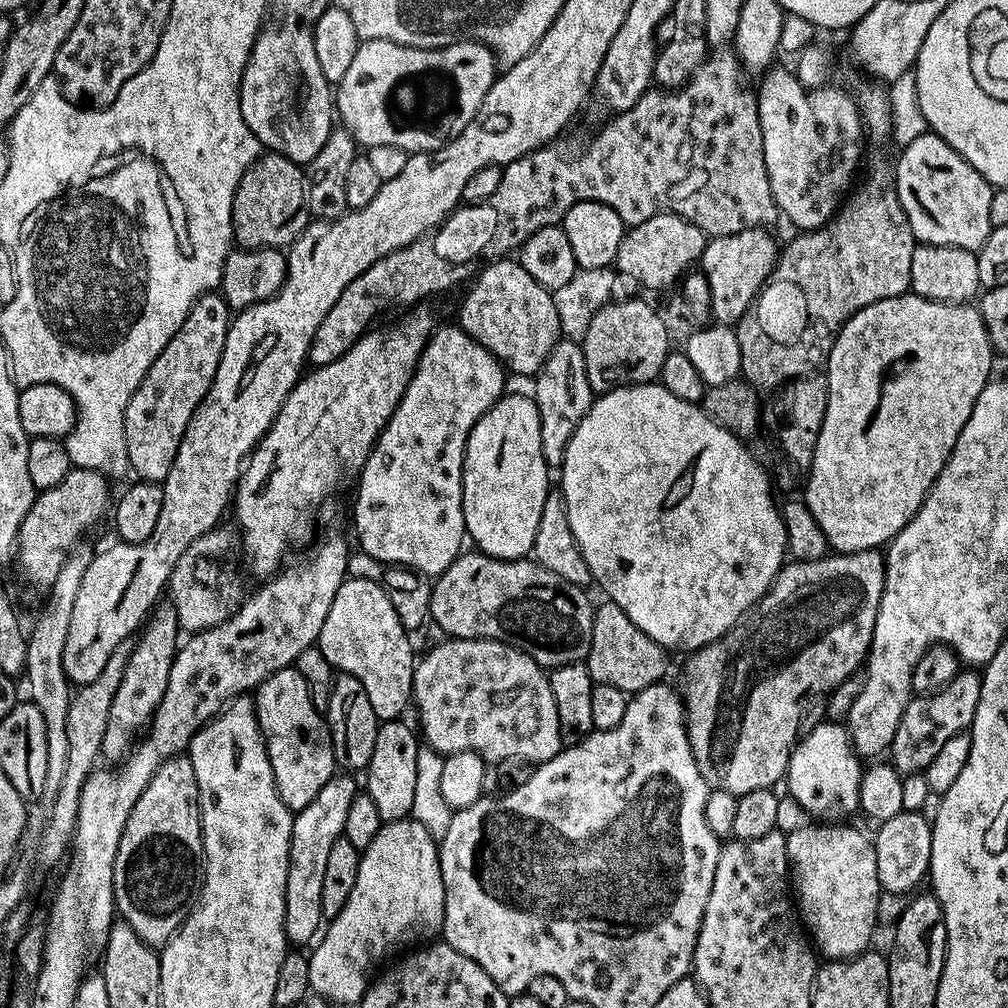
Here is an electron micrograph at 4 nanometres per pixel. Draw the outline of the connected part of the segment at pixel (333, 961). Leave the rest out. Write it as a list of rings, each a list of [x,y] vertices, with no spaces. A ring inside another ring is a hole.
[[[405,818],[381,823],[378,834],[374,834],[374,842],[363,849],[358,879],[354,882],[354,890],[350,890],[350,898],[346,898],[346,906],[342,906],[340,913],[323,929],[318,943],[311,949],[313,952],[308,956],[310,989],[315,995],[317,992],[322,999],[333,1000],[336,1004],[359,1005],[374,973],[385,961],[439,937],[443,926],[444,883],[438,842],[430,830],[426,830],[426,826],[417,820]]]

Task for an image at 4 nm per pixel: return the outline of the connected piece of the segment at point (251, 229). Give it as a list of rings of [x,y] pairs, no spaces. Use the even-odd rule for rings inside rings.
[[[265,151],[252,161],[234,190],[232,234],[241,249],[287,249],[310,223],[306,207],[306,172],[277,152]]]

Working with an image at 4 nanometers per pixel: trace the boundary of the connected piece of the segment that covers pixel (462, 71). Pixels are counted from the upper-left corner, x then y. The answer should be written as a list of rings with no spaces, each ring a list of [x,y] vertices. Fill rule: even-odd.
[[[365,40],[354,54],[354,62],[350,62],[346,74],[341,78],[340,83],[335,85],[334,112],[339,123],[347,128],[348,133],[356,139],[357,145],[363,146],[365,149],[374,146],[398,146],[410,154],[436,152],[440,148],[445,148],[455,136],[462,134],[462,130],[466,130],[466,126],[478,114],[478,110],[497,75],[498,61],[492,49],[487,48],[484,44],[477,44],[474,40],[459,40],[457,44],[448,44],[445,48],[411,48],[405,44],[390,42],[389,40]]]

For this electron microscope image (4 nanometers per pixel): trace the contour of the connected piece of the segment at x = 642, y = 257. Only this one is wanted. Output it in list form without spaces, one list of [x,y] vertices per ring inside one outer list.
[[[659,212],[654,218],[646,218],[646,222],[625,231],[618,246],[615,267],[621,277],[629,276],[644,288],[668,288],[699,261],[709,239],[692,220],[683,220],[673,212]]]

